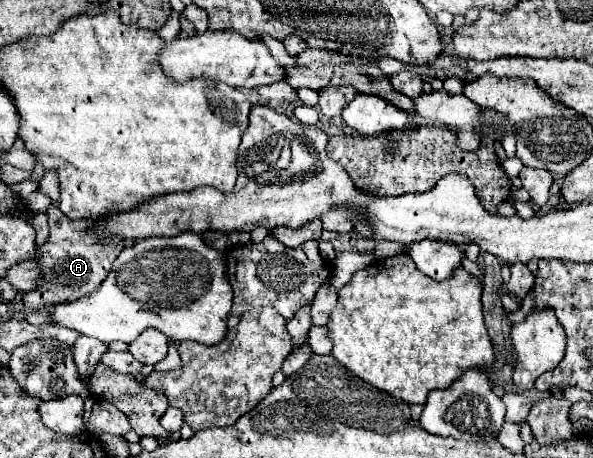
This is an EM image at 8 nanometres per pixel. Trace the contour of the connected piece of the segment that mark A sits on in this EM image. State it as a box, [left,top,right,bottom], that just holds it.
[22,202,124,310]

